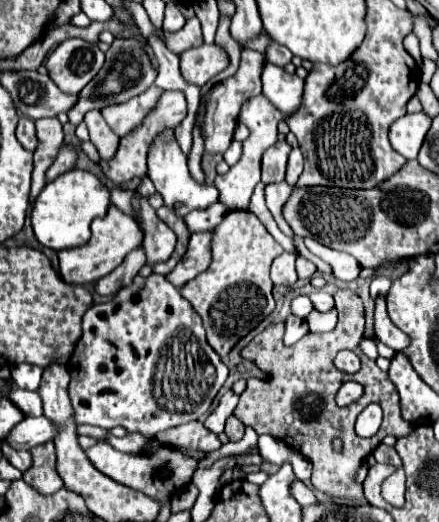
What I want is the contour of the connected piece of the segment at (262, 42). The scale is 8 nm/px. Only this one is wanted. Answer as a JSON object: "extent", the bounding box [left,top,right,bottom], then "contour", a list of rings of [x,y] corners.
{"extent":[240,29,272,54],"contour":[[[263,29],[262,34],[254,40],[248,40],[247,42],[241,43],[240,46],[244,49],[251,49],[259,51],[265,54],[268,45],[272,42],[272,38],[269,38],[266,31]]]}

